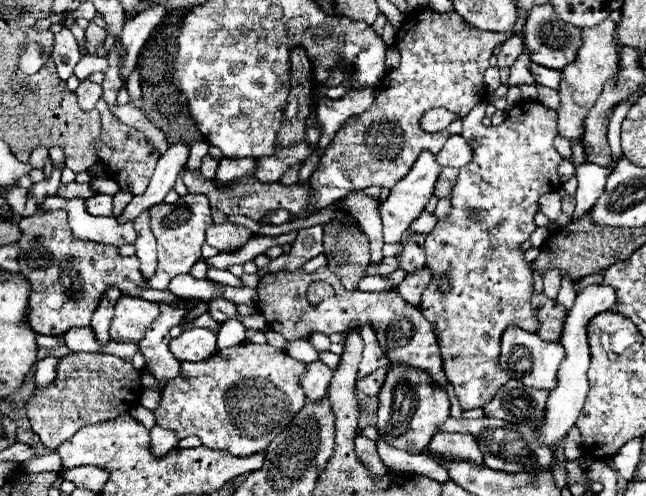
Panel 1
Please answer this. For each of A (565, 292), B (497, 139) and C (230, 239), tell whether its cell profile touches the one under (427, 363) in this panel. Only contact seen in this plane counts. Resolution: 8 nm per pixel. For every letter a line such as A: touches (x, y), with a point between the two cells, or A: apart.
A: apart
B: touches (437, 340)
C: apart

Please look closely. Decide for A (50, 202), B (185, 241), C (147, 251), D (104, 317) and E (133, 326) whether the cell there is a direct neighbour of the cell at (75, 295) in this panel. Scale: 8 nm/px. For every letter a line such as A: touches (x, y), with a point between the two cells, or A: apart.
A: touches (72, 229)
B: touches (153, 289)
C: touches (139, 267)
D: touches (101, 298)
E: touches (140, 297)

